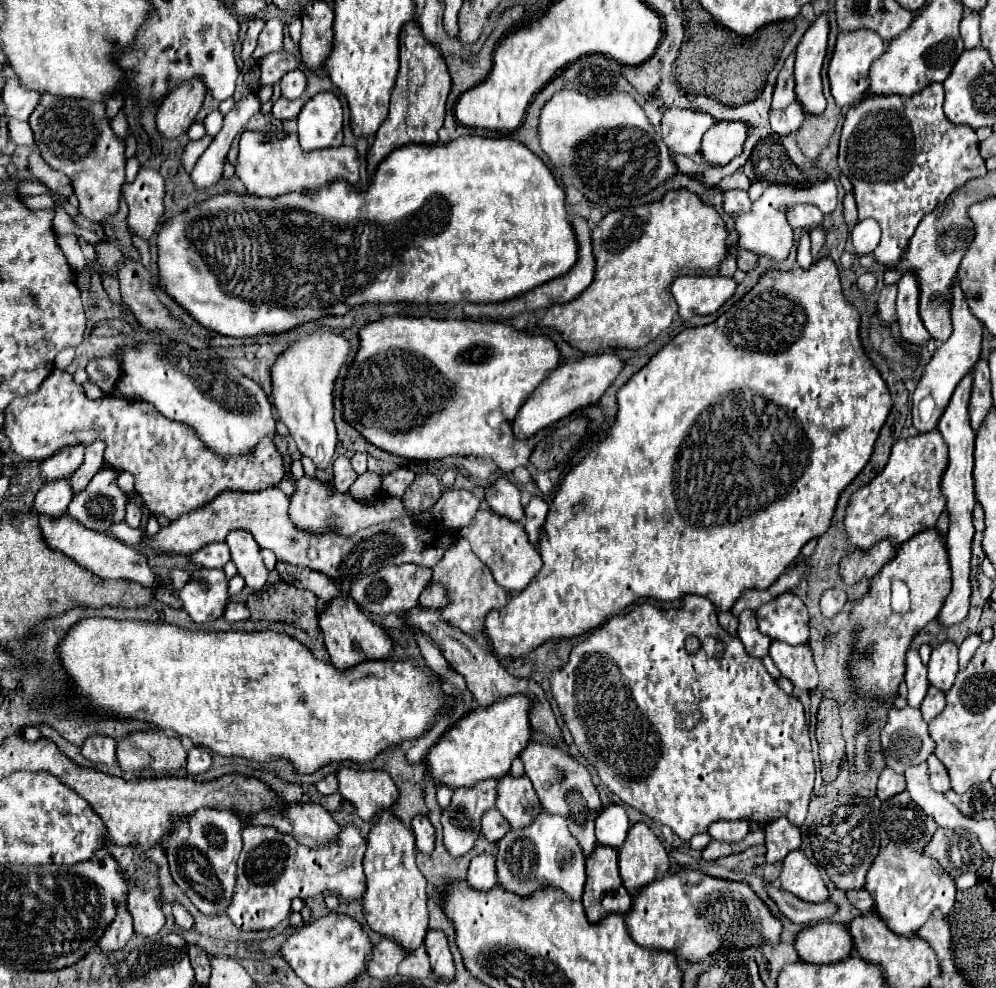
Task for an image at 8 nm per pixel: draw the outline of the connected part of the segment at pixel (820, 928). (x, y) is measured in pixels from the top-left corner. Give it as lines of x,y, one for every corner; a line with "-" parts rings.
820,922
800,930
794,938
796,952
808,964
832,964
852,954
852,936
844,924

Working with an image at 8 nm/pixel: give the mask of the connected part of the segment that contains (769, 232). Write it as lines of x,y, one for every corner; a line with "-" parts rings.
834,180
818,182
810,188
792,188
792,186
782,186
782,184
768,186
762,192
762,196
756,202
752,202
750,212
734,216
734,230
740,236
738,244
744,250
752,250
754,254
768,254
774,260
786,260
794,242
794,230
786,220
786,206
806,202
806,204
816,204
824,214
832,214
836,208
836,194
838,192
836,192

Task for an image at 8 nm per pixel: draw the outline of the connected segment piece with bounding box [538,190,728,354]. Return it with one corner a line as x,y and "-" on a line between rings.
670,190
658,202
612,210
592,230
592,252
596,258
592,284
572,302
550,306
538,326
560,332
572,348
584,354
606,352
608,348
646,348
650,340
654,340
672,324
672,318
678,312
678,306
668,288
670,282
678,276
716,274
726,254
726,236
728,232
720,214
690,190

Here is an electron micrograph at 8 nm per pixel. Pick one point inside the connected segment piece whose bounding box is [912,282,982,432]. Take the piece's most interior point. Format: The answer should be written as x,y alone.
954,359

